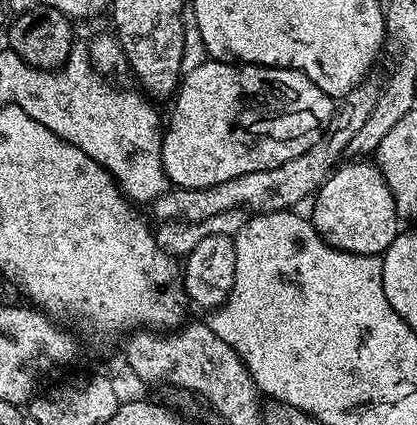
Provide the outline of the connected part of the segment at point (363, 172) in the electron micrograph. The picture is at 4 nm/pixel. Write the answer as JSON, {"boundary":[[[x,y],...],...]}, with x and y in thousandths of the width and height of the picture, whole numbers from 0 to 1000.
{"boundary":[[[839,374],[813,386],[765,438],[748,466],[753,539],[801,586],[854,600],[904,605],[954,560],[959,513],[954,489],[921,431],[921,412],[904,386],[878,374]]]}

